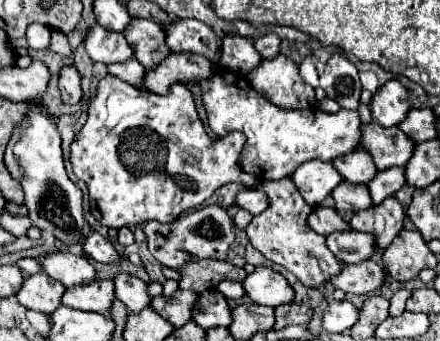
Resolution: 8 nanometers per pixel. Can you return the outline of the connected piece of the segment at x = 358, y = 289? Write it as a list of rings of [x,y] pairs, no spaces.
[[[365,260],[361,264],[343,264],[341,272],[337,276],[331,276],[329,282],[345,292],[369,294],[377,292],[383,286],[385,272],[377,262]]]

